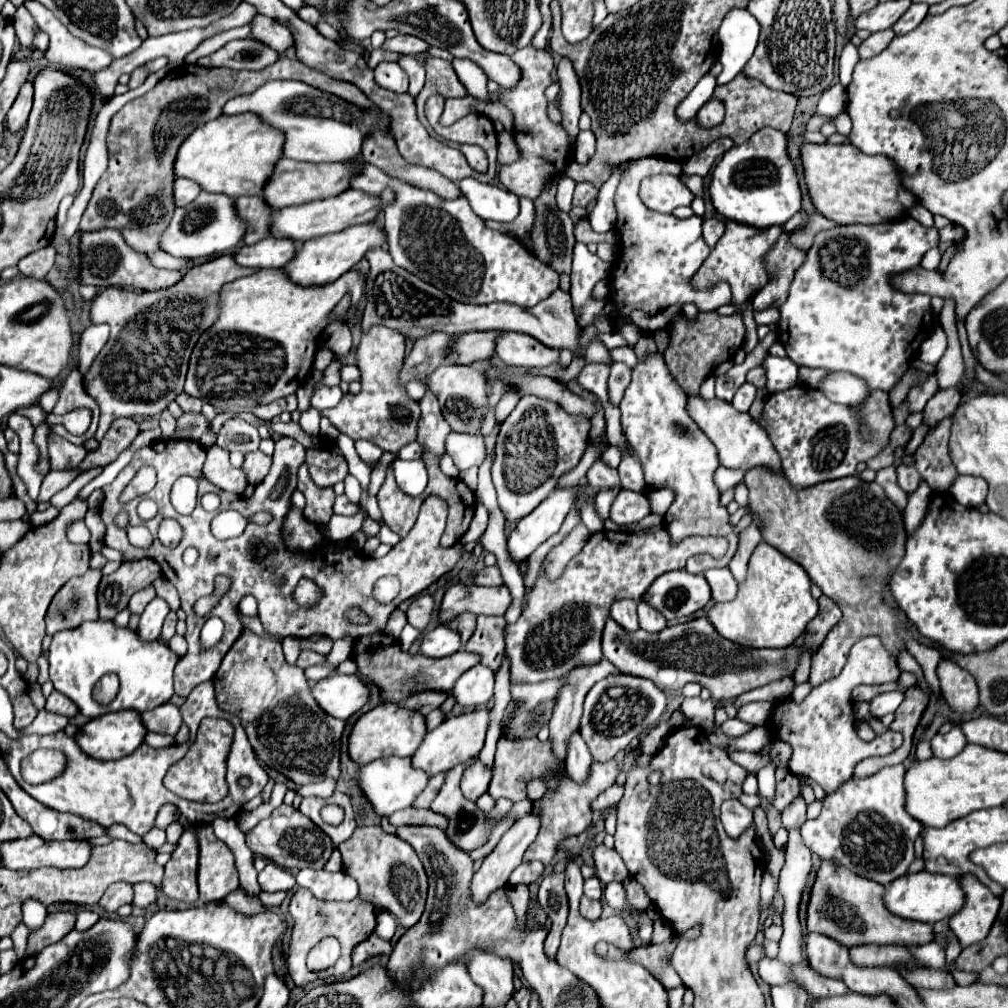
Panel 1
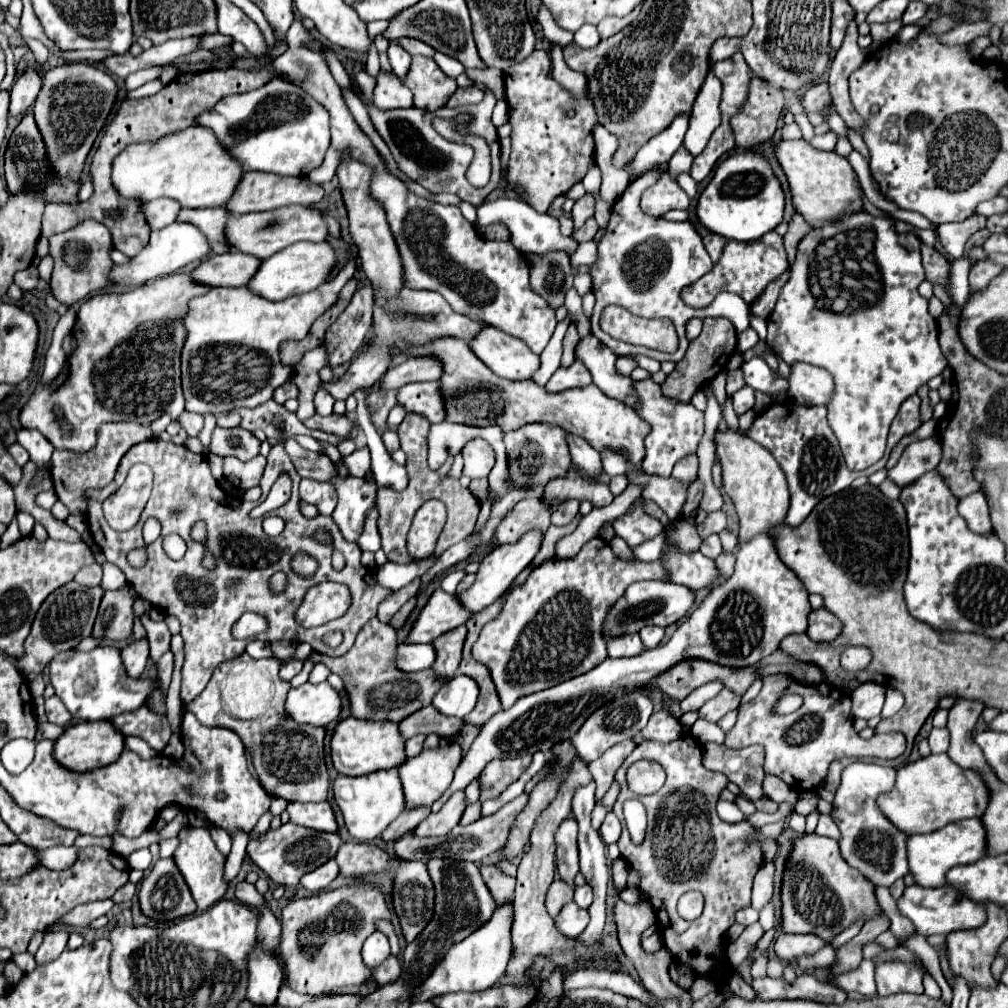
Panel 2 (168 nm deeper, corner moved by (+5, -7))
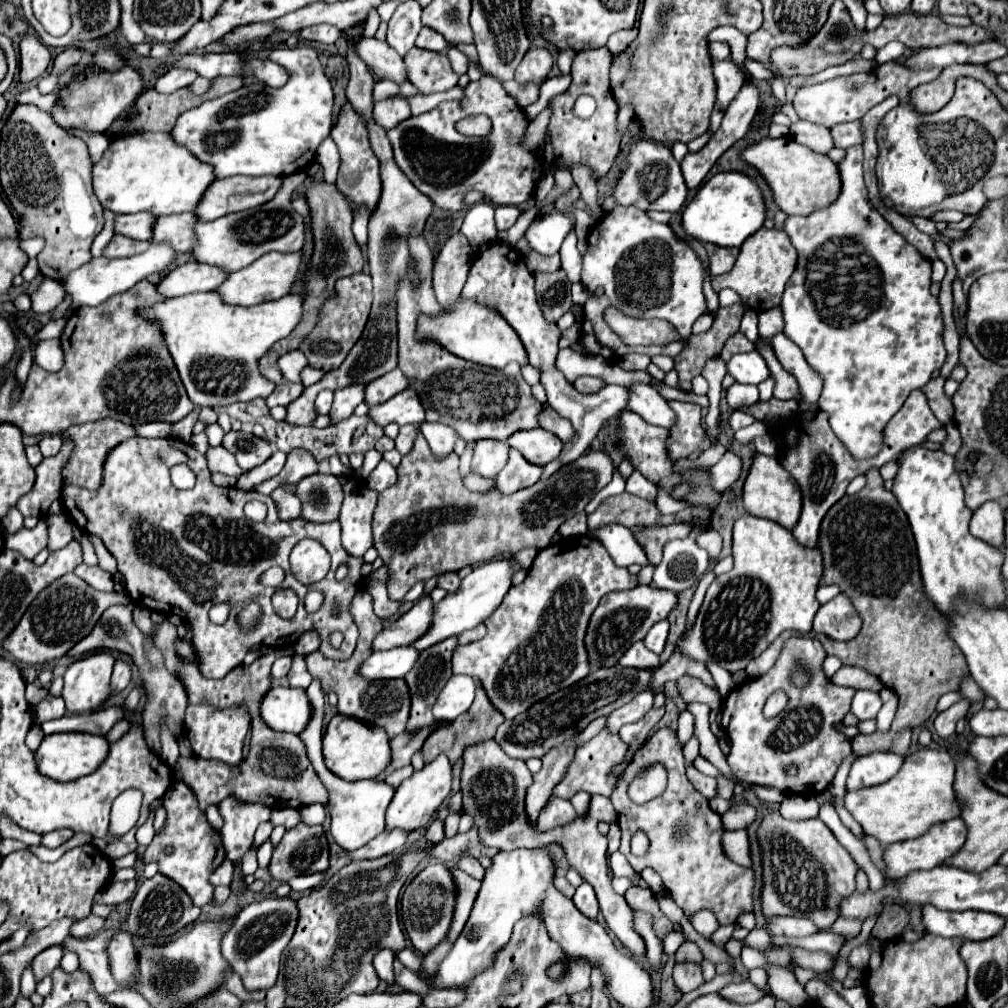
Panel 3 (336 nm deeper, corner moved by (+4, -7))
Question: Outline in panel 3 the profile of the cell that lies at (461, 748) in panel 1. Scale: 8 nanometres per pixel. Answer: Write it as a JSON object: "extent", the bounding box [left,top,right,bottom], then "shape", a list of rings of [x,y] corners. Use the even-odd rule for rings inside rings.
{"extent":[385,754,451,832],"shape":[[[439,754],[431,764],[427,764],[423,770],[415,772],[409,780],[405,780],[389,808],[387,808],[387,820],[385,820],[385,830],[393,830],[393,828],[399,828],[399,830],[405,830],[405,832],[413,832],[417,828],[423,828],[431,822],[433,814],[437,812],[437,808],[441,806],[441,802],[449,796],[451,792],[451,762],[447,760],[445,754]]]}

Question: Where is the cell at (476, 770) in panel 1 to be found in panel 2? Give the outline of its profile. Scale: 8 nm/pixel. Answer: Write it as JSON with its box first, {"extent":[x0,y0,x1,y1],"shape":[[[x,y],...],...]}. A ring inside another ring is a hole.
{"extent":[412,790,466,836],"shape":[[[460,790],[460,792],[454,792],[452,798],[442,806],[440,812],[430,812],[426,820],[422,820],[412,834],[418,834],[418,836],[446,836],[462,818],[466,810],[466,794]]]}

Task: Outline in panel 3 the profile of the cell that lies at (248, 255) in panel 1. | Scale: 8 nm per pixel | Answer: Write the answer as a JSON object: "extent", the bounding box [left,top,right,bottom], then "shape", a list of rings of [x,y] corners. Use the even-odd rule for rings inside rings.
{"extent":[157,262,227,298],"shape":[[[187,262],[183,266],[177,266],[171,272],[167,272],[157,282],[157,288],[159,288],[161,296],[177,298],[177,296],[193,294],[193,292],[215,290],[225,278],[227,278],[227,274],[215,266],[205,266],[199,262]]]}

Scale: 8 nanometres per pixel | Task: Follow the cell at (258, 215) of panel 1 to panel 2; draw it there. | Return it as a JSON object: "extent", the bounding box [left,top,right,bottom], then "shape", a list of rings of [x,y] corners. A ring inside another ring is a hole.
{"extent":[178,208,230,254],"shape":[[[182,208],[178,220],[198,226],[210,242],[212,254],[226,254],[230,252],[230,246],[226,246],[226,218],[228,216],[230,212],[226,208],[202,208],[202,210]]]}

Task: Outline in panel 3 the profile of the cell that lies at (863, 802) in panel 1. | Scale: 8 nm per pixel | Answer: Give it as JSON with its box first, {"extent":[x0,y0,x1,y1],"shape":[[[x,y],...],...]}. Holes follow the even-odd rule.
{"extent":[847,752,903,790],"shape":[[[873,752],[869,756],[861,756],[851,766],[851,772],[847,778],[847,790],[883,784],[899,772],[901,764],[903,764],[903,758],[889,752]]]}

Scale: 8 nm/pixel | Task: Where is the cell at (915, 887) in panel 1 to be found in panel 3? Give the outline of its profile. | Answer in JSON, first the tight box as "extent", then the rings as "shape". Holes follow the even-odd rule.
{"extent":[923,906,1005,940],"shape":[[[923,906],[923,924],[927,932],[943,938],[987,940],[999,934],[999,930],[1005,926],[1005,918],[977,910],[941,912],[933,906]]]}

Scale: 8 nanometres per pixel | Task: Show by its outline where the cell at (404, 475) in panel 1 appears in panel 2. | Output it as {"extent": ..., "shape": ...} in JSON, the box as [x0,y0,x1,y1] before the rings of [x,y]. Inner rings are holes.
{"extent":[354,390,408,490],"shape":[[[356,390],[354,398],[358,400],[358,408],[356,408],[356,420],[362,428],[362,432],[366,434],[368,440],[368,448],[372,454],[372,472],[374,472],[374,480],[378,486],[386,486],[392,490],[406,490],[408,486],[408,472],[404,466],[398,466],[390,454],[386,452],[382,440],[378,438],[380,434],[376,432],[376,428],[370,422],[370,412],[366,408],[366,394]]]}

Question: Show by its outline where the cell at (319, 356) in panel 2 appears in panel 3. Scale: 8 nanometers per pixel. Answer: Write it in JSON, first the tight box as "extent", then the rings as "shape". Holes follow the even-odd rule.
{"extent":[279,350,307,382],"shape":[[[299,350],[287,352],[285,356],[279,358],[279,370],[281,370],[283,378],[289,380],[289,382],[301,380],[301,378],[299,378],[299,372],[301,372],[305,366],[307,366],[307,358],[305,358],[305,354],[299,352]]]}

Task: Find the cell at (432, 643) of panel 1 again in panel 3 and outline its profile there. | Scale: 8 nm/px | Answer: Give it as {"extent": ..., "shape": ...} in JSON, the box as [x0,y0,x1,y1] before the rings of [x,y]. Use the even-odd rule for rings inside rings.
{"extent":[359,646,419,680],"shape":[[[413,646],[393,648],[385,652],[373,652],[361,666],[359,672],[367,680],[389,680],[403,678],[417,662],[419,652]]]}

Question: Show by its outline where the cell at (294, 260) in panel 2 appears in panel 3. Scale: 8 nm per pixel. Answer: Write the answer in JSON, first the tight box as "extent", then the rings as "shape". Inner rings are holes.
{"extent":[215,252,301,306],"shape":[[[269,252],[259,260],[251,262],[249,266],[245,266],[243,270],[237,270],[231,276],[227,276],[223,286],[215,288],[215,292],[221,296],[221,302],[231,306],[255,306],[267,300],[277,300],[289,294],[299,270],[299,262],[301,262],[301,252],[291,252],[291,254]]]}

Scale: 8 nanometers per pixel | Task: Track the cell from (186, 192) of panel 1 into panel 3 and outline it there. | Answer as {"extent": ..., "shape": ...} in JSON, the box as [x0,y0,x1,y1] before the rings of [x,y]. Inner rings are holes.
{"extent":[115,214,155,240],"shape":[[[121,214],[115,216],[115,234],[127,236],[131,240],[149,240],[151,238],[151,230],[153,230],[153,222],[155,216],[151,214]]]}

